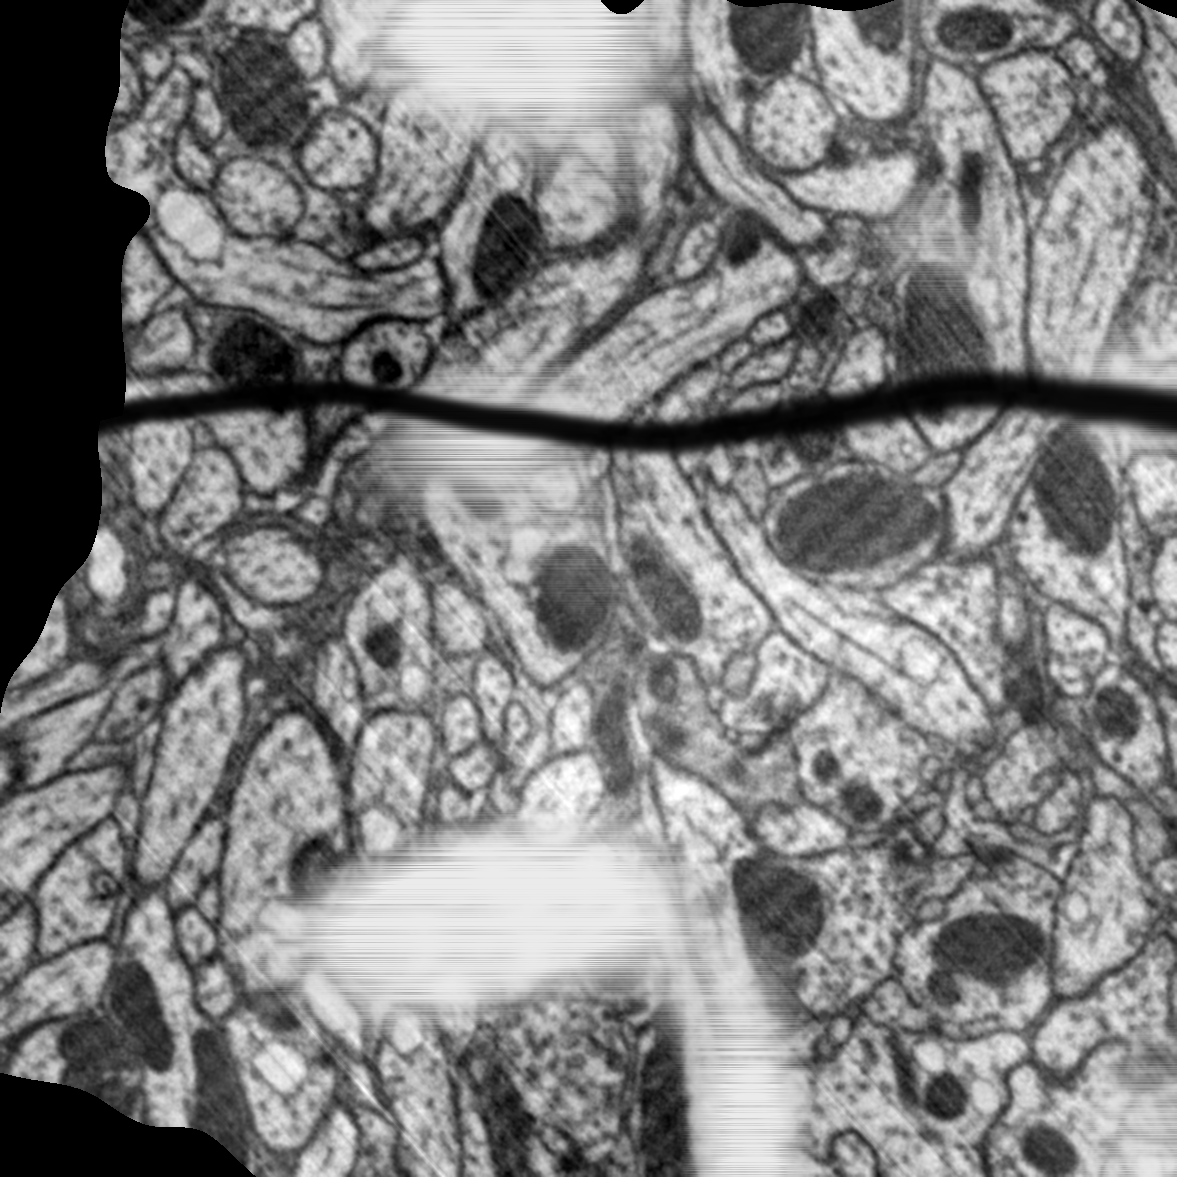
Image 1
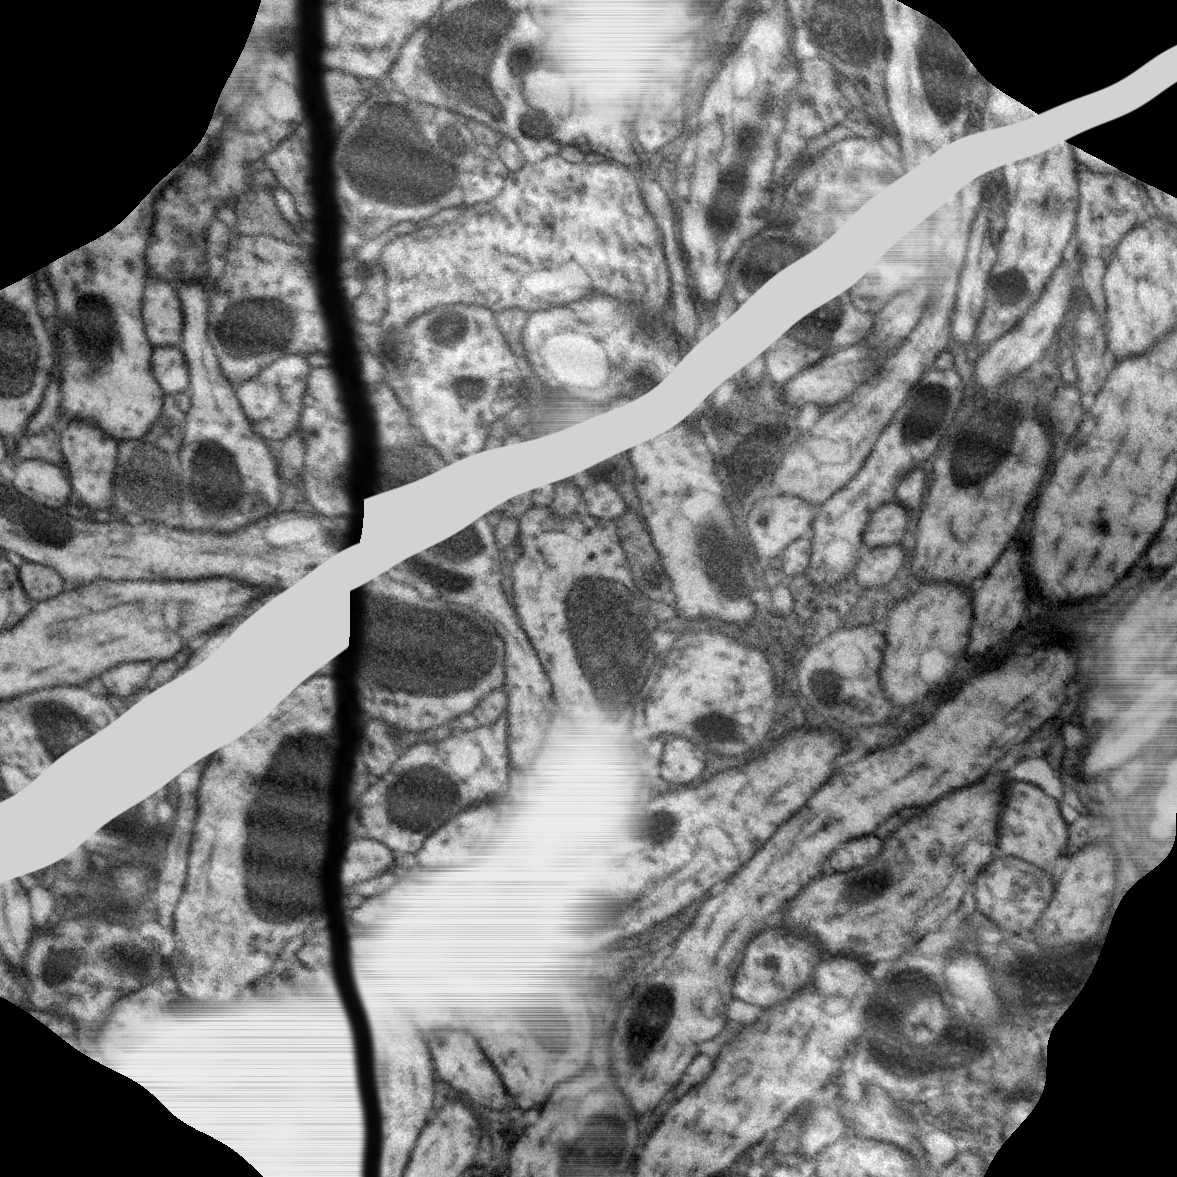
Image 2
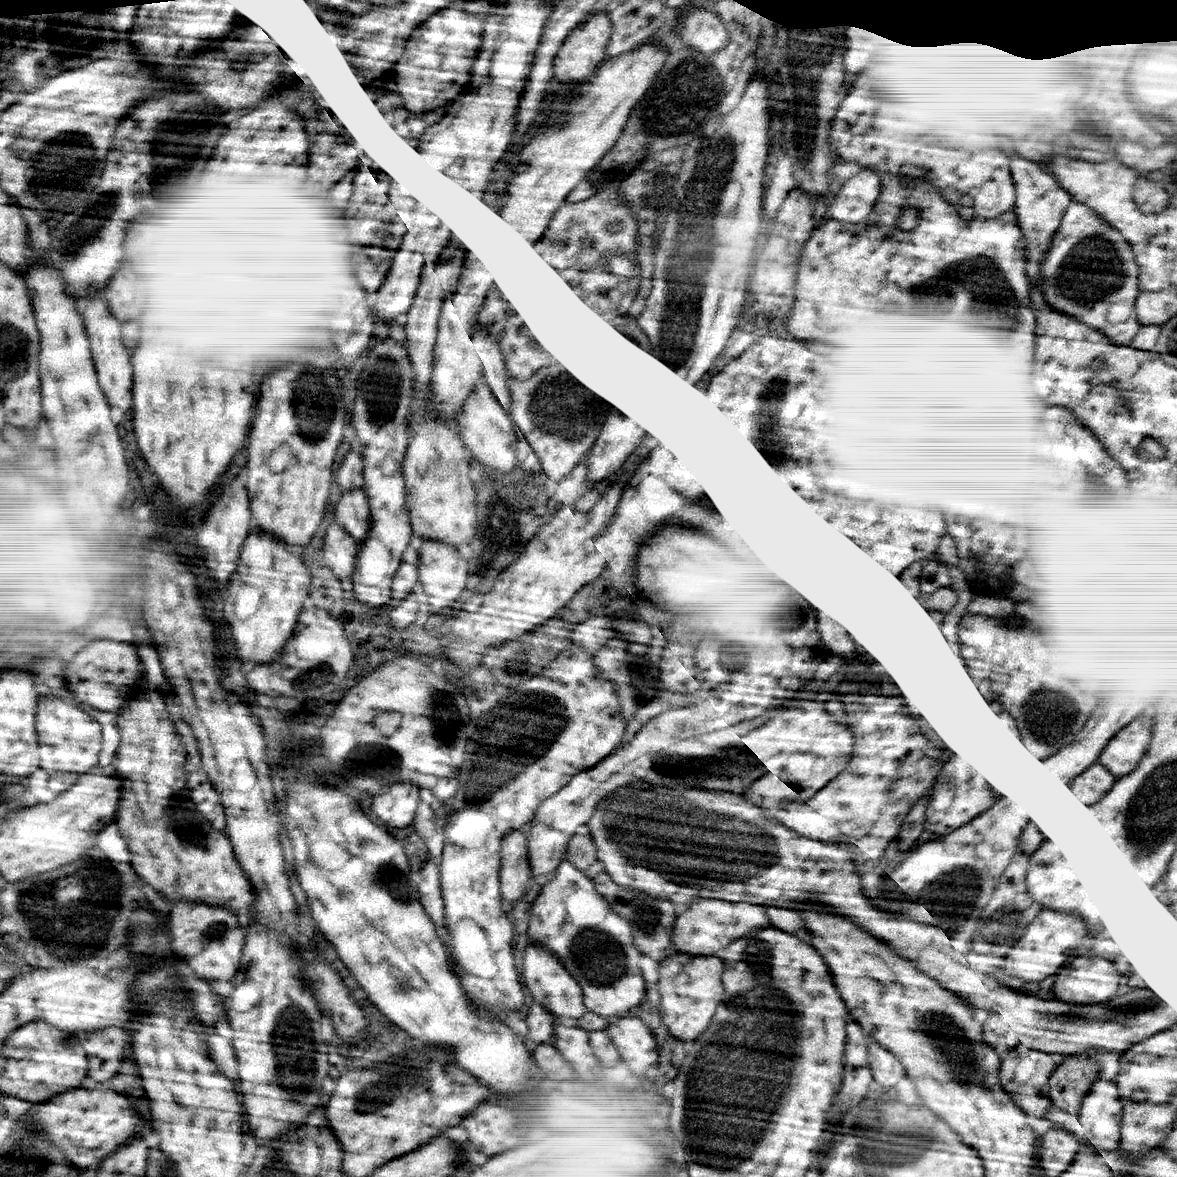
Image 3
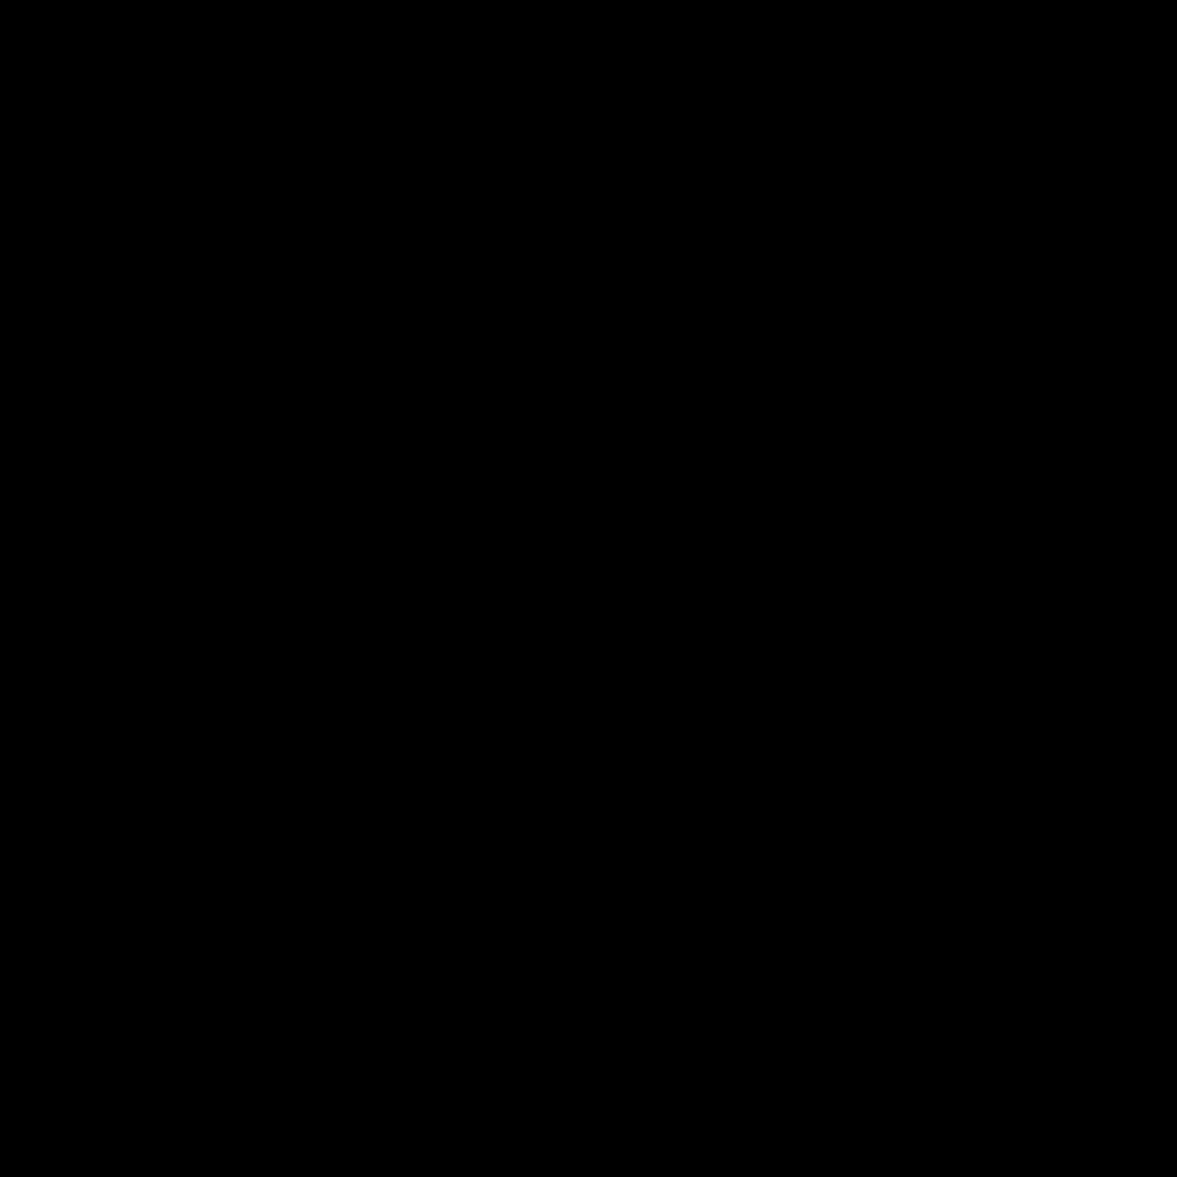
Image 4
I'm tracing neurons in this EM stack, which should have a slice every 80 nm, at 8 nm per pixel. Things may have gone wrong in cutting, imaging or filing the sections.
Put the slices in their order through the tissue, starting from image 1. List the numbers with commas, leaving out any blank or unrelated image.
1, 3, 2

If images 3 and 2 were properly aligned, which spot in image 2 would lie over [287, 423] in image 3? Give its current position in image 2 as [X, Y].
[989, 496]

